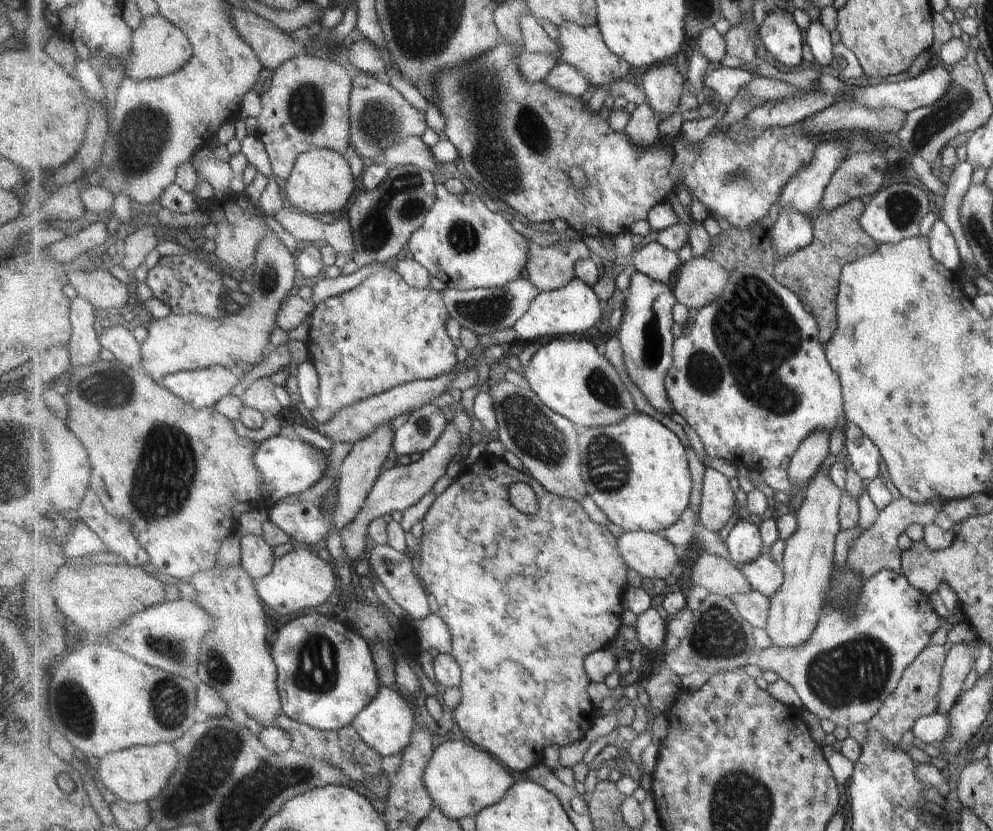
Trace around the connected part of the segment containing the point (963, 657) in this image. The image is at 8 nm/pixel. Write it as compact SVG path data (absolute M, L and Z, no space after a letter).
M965 641L953 643L947 650L940 670L937 713L947 713L955 704L954 700L960 693L963 679L973 668L973 662L974 658Z

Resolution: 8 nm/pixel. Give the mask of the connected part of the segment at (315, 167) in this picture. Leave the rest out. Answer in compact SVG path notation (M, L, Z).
M314 148L299 156L291 176L284 184L284 204L301 214L320 218L323 214L341 213L351 205L355 192L355 179L349 162L338 152L331 149Z

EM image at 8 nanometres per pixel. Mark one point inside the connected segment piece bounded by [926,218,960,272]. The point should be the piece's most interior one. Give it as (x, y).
(941, 245)

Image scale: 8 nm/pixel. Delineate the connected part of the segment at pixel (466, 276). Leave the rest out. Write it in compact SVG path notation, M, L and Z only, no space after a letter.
M438 184L433 209L427 214L425 224L413 233L406 251L428 268L435 278L445 280L447 287L470 291L496 289L517 280L529 262L529 247L530 241L511 226L504 213L489 210L477 190L454 195L444 185Z

